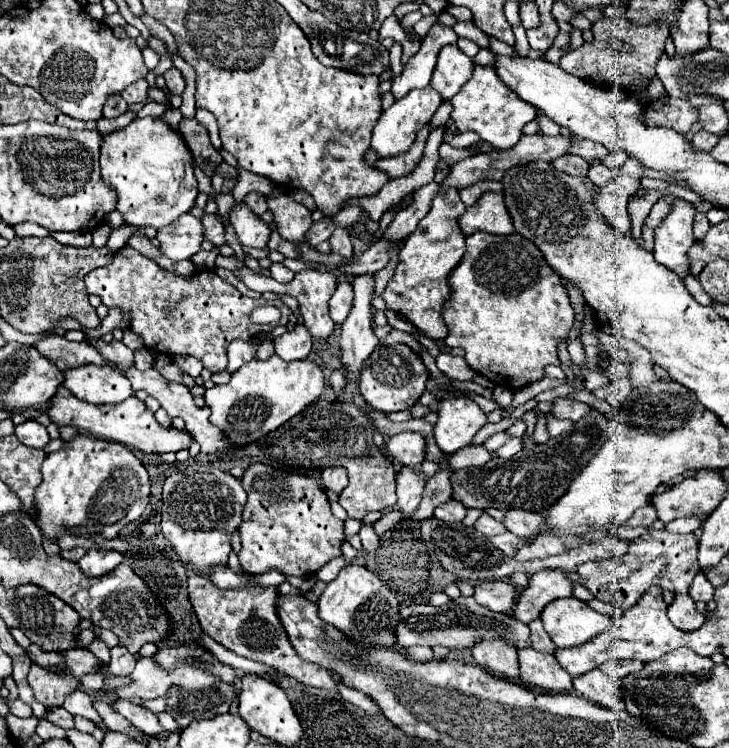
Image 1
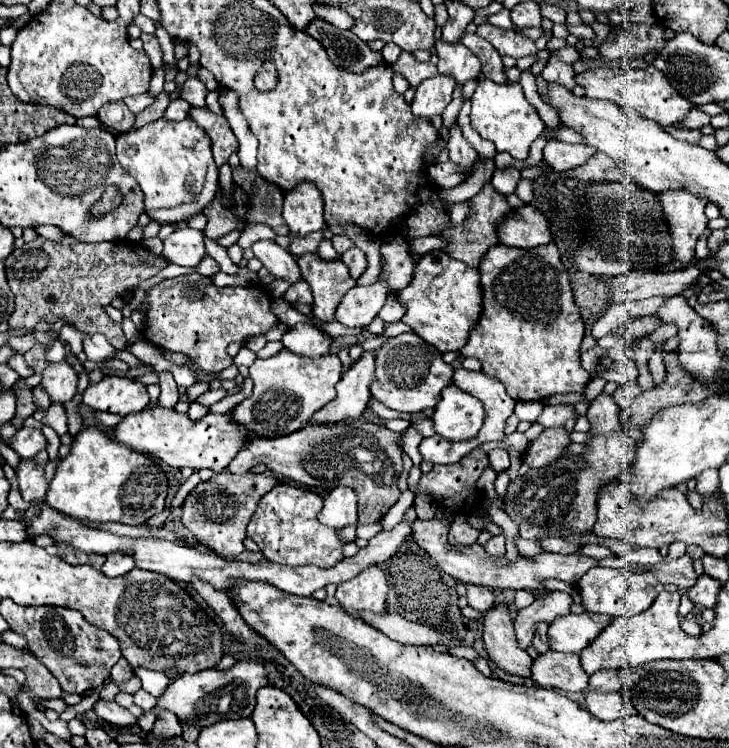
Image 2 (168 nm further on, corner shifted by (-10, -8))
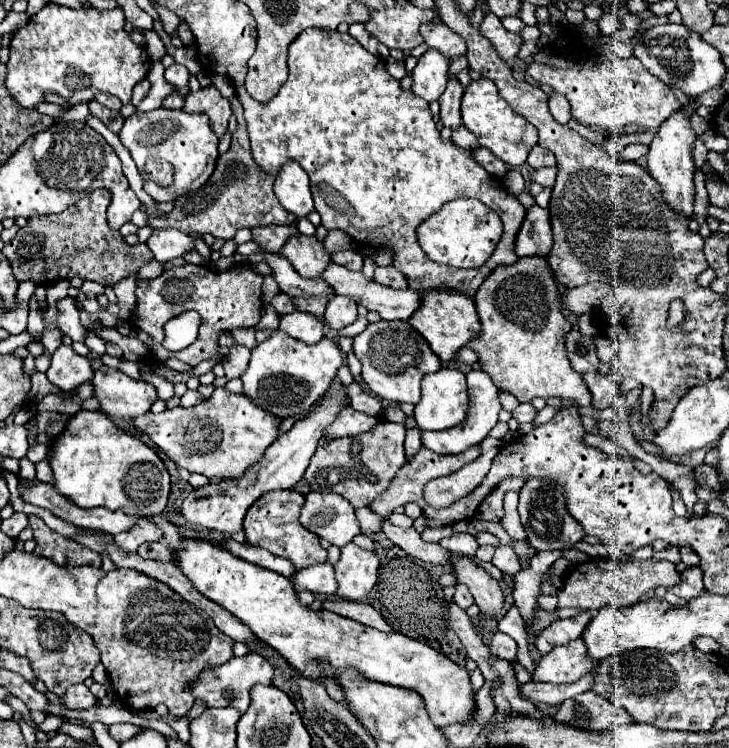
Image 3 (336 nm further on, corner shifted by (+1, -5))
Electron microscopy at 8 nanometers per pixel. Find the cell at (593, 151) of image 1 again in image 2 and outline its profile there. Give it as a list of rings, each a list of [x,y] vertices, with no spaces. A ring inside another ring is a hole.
[[[552,140],[544,148],[544,162],[556,172],[564,172],[584,164],[594,152],[596,150],[592,150],[592,146],[586,144],[566,144]]]

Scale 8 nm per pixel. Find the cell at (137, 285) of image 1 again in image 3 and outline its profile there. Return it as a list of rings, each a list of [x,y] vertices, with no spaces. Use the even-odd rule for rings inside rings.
[[[183,265],[171,271],[163,271],[157,279],[143,281],[137,287],[137,305],[131,315],[131,323],[147,331],[155,339],[155,347],[151,355],[155,359],[179,359],[191,367],[199,365],[201,361],[221,357],[219,353],[219,335],[225,331],[235,331],[243,327],[255,327],[261,319],[261,283],[263,275],[255,273],[249,265],[235,265],[229,271],[215,271],[205,265]],[[185,311],[197,311],[201,315],[199,335],[197,339],[181,349],[181,351],[167,351],[161,347],[165,339],[165,323]]]

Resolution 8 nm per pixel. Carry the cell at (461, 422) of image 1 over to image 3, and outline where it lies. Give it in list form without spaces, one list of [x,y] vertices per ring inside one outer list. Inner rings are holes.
[[[443,367],[437,373],[423,377],[423,395],[421,401],[415,405],[415,421],[421,431],[443,431],[449,427],[457,427],[467,415],[467,385],[465,375],[457,369]]]

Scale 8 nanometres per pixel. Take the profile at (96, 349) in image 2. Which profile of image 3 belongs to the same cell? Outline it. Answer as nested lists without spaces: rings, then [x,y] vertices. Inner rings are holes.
[[[65,297],[57,303],[57,309],[59,309],[59,329],[61,333],[69,335],[73,341],[85,341],[87,337],[87,329],[81,325],[79,321],[79,311],[75,307],[75,299],[73,297]]]

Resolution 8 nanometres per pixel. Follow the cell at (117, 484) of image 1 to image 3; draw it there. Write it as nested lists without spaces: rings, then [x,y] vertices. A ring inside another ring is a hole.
[[[77,411],[69,417],[65,431],[53,439],[51,451],[47,453],[47,461],[53,469],[53,489],[73,501],[77,507],[107,507],[111,511],[125,511],[129,515],[157,515],[165,509],[169,497],[169,473],[157,453],[147,447],[143,441],[131,437],[129,433],[115,427],[113,421],[107,419],[101,411]]]

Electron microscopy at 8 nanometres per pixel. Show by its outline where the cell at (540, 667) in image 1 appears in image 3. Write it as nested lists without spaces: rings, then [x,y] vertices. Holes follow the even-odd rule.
[[[581,639],[573,643],[553,647],[547,655],[539,659],[535,671],[531,673],[531,681],[535,683],[573,683],[581,679],[585,673],[593,669],[591,659],[585,653],[585,645]]]

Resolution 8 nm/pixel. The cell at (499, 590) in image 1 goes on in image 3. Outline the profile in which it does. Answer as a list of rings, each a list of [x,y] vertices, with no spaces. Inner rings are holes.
[[[457,583],[455,587],[455,603],[461,607],[461,609],[467,609],[469,605],[473,605],[473,595],[469,593],[469,589],[461,583]]]

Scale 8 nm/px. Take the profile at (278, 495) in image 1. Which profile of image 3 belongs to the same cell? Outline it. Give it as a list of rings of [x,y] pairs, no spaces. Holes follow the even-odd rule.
[[[281,489],[281,491],[269,491],[253,507],[249,507],[245,521],[243,521],[243,531],[247,535],[247,541],[251,545],[257,545],[261,549],[267,549],[269,553],[289,559],[297,569],[309,567],[315,563],[325,563],[327,561],[327,551],[321,547],[317,535],[313,535],[309,529],[299,525],[299,511],[305,503],[305,497],[295,491],[295,489]]]

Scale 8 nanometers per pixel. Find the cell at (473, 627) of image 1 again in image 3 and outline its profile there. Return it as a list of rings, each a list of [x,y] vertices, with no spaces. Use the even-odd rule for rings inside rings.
[[[333,599],[333,601],[323,601],[323,607],[333,611],[333,613],[339,613],[343,617],[355,619],[355,621],[367,625],[367,627],[373,627],[373,629],[379,629],[379,631],[385,631],[385,633],[393,633],[393,627],[383,619],[383,615],[367,603]]]

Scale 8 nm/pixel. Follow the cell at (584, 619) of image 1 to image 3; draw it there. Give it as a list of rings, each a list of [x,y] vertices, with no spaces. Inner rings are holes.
[[[581,611],[579,615],[569,617],[569,619],[557,619],[549,627],[545,627],[539,633],[539,637],[535,637],[535,647],[539,649],[541,655],[545,655],[555,645],[567,645],[569,641],[581,637],[581,633],[589,625],[589,621],[591,621],[589,611]]]

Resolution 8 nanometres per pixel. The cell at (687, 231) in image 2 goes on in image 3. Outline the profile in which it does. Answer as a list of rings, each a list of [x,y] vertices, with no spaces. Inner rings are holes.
[[[681,111],[671,115],[657,131],[653,143],[649,145],[649,155],[647,155],[647,171],[653,175],[653,179],[659,185],[659,191],[673,207],[675,213],[681,213],[685,217],[693,215],[693,197],[695,197],[695,185],[693,185],[693,157],[691,157],[691,147],[695,143],[695,133],[689,127],[689,117],[685,117]]]

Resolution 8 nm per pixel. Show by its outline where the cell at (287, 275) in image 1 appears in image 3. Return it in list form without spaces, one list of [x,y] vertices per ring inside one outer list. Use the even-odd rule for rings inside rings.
[[[277,293],[277,295],[271,299],[271,305],[275,307],[275,311],[277,311],[279,315],[287,315],[287,313],[297,311],[297,307],[293,305],[293,297],[291,297],[291,295],[285,295],[285,293]]]

